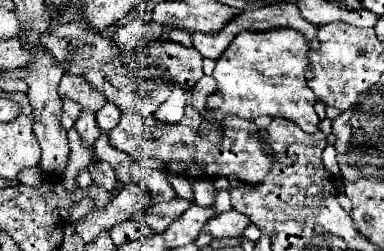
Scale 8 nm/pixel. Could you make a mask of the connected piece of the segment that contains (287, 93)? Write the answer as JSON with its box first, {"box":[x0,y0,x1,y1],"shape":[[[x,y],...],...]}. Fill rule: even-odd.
{"box":[200,28,318,144],"shape":[[[286,28],[286,30],[270,30],[270,32],[240,32],[224,54],[216,60],[214,78],[218,82],[218,90],[208,96],[206,112],[202,114],[200,136],[210,140],[212,144],[220,144],[222,124],[228,116],[238,116],[246,120],[254,120],[260,114],[268,114],[272,118],[288,118],[298,124],[304,132],[318,132],[318,114],[314,112],[316,96],[308,88],[306,70],[308,70],[308,52],[310,44],[304,34]]]}

